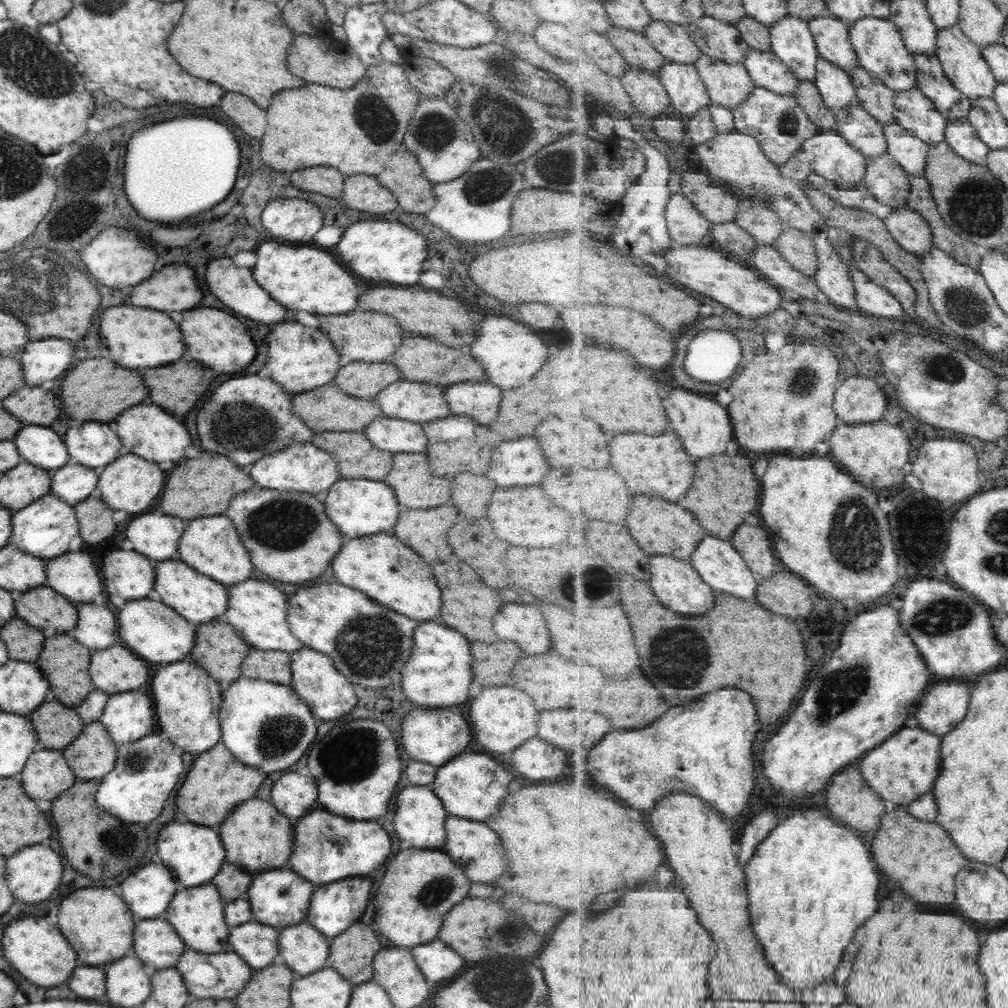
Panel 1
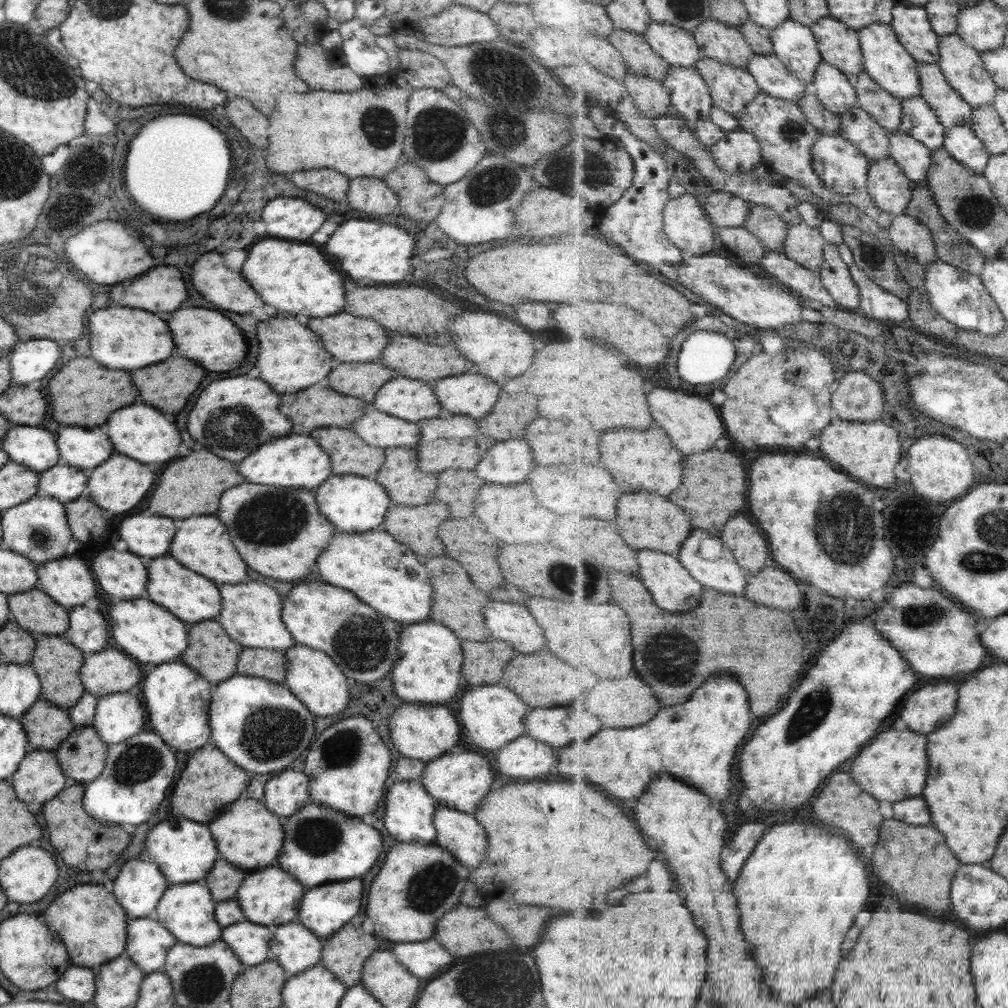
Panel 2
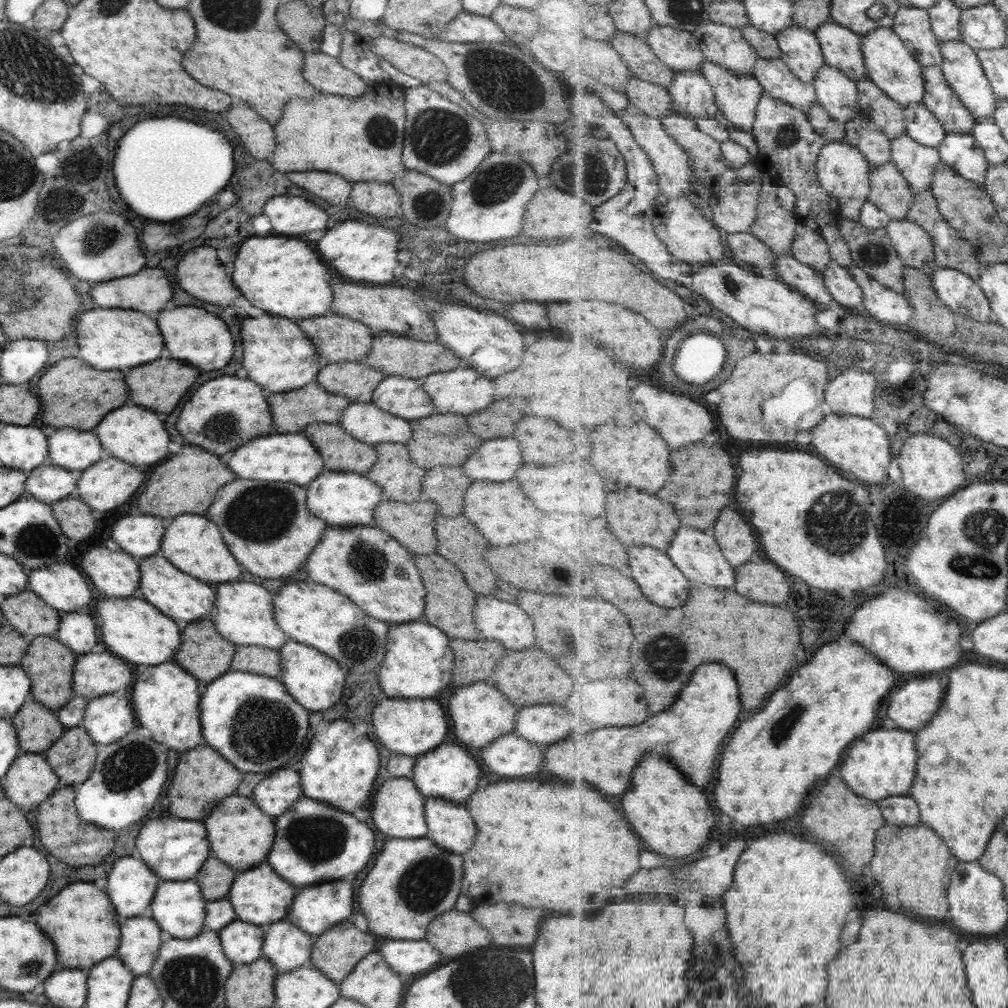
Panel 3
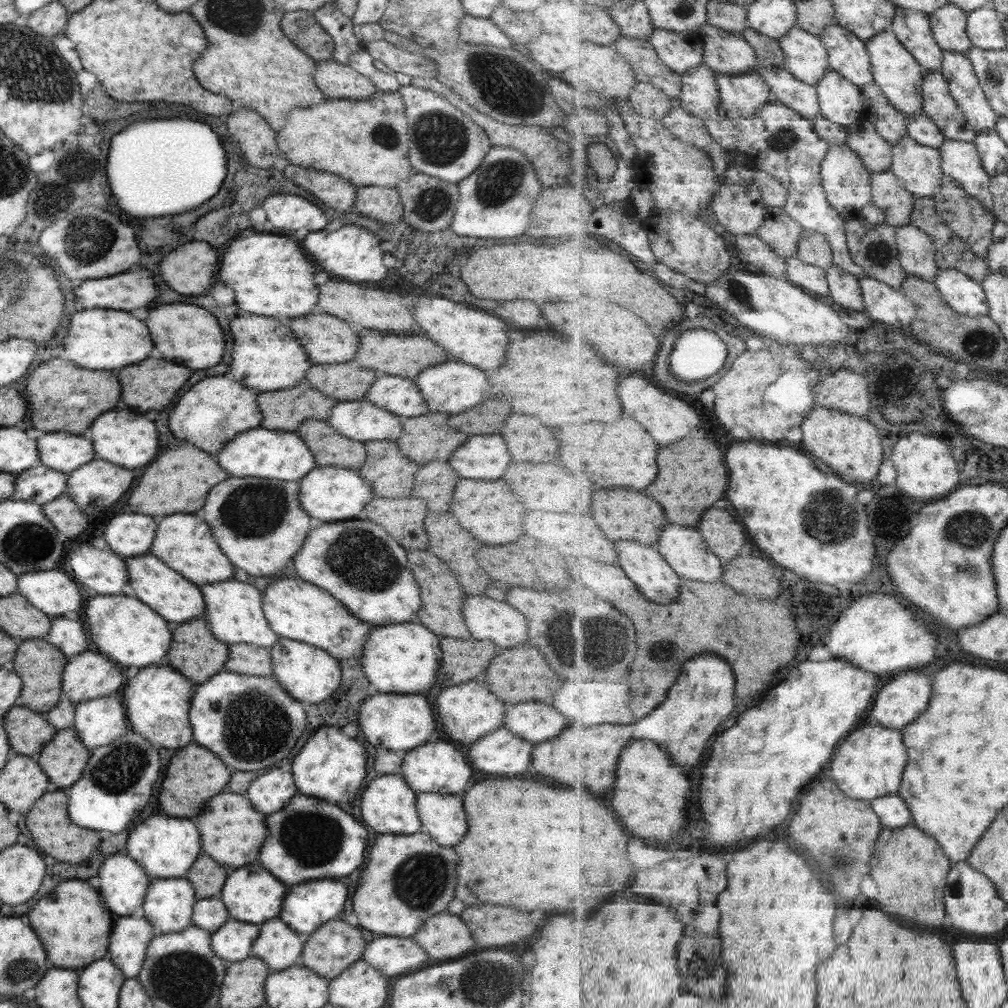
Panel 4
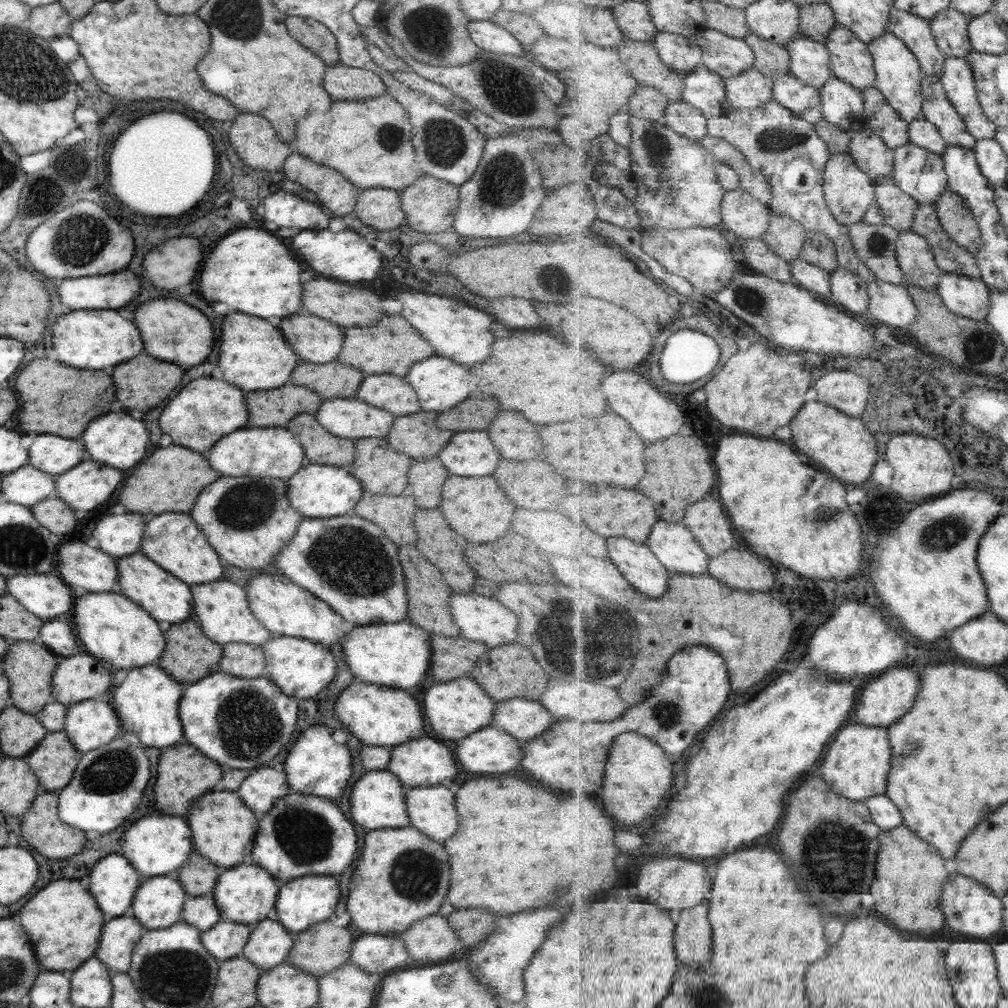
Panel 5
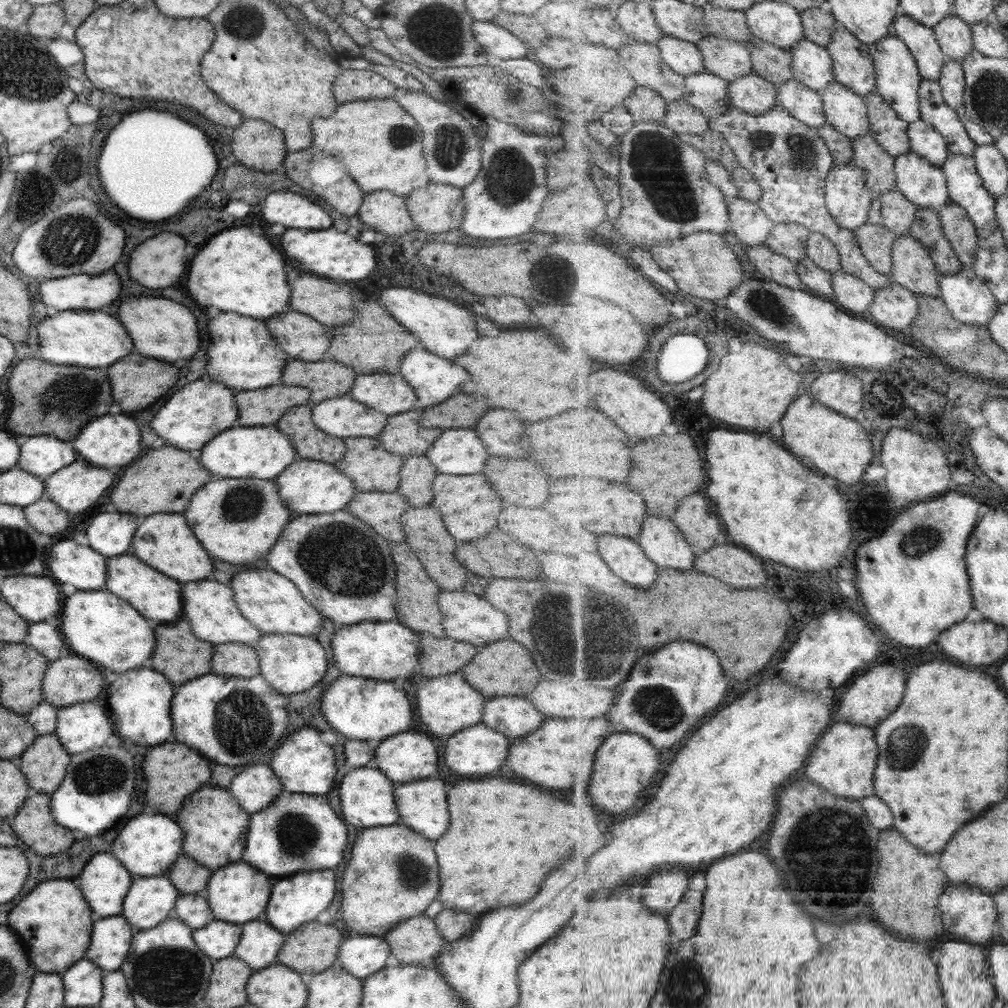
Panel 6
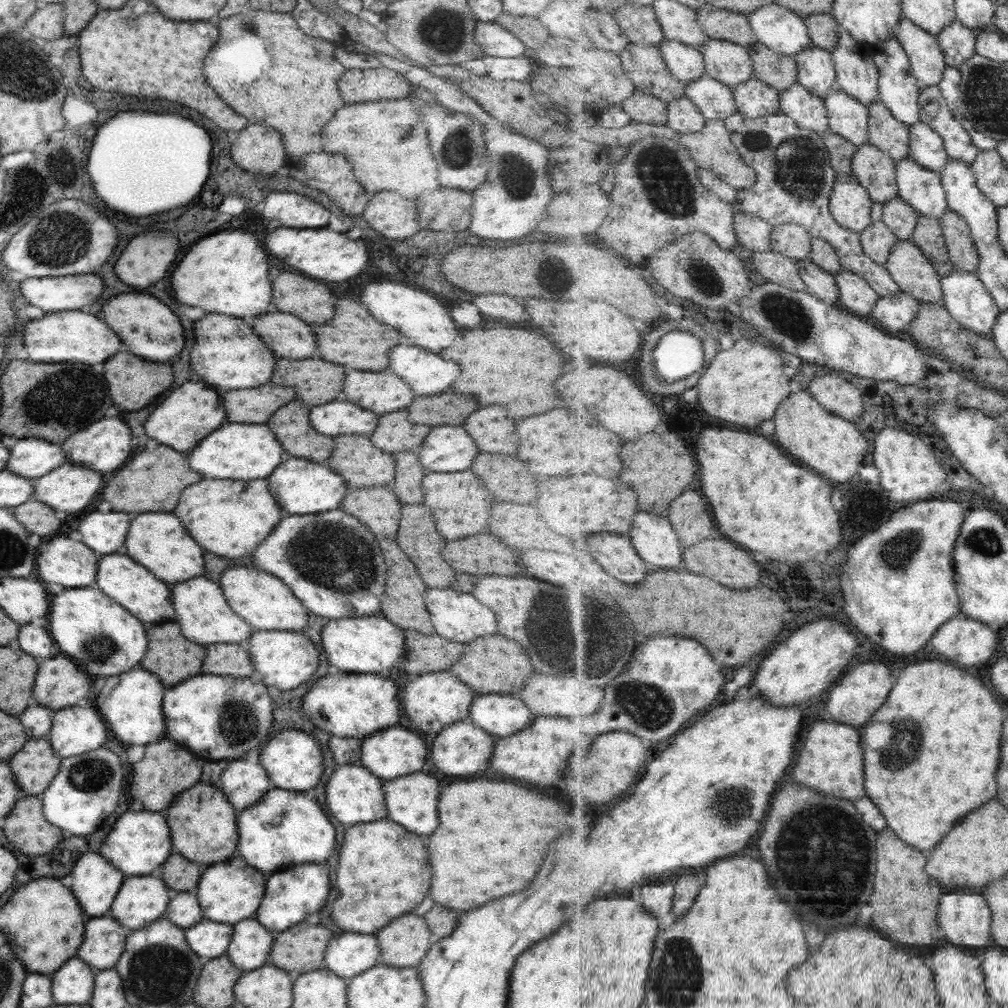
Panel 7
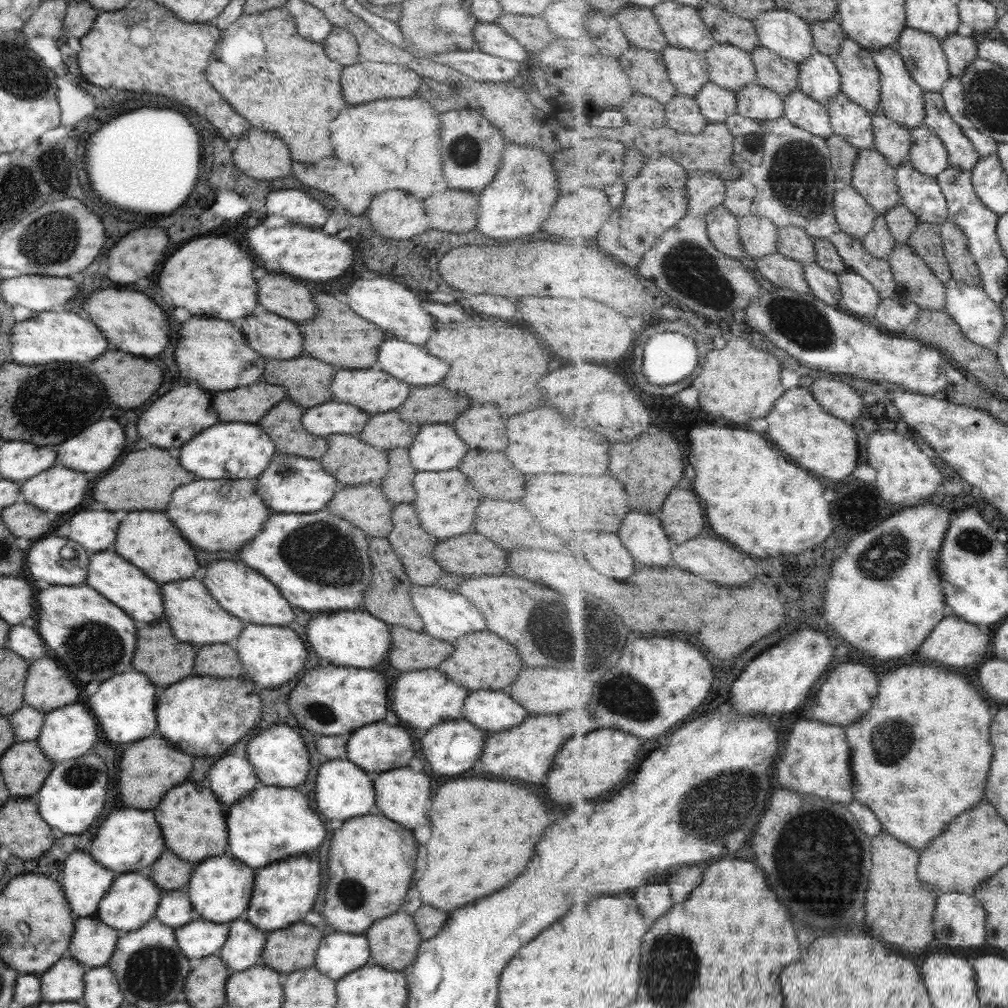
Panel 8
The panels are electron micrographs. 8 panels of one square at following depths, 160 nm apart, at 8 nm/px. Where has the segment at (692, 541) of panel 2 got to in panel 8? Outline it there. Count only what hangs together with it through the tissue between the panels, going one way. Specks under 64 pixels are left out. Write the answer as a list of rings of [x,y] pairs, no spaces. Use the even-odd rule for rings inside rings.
[[[629,512],[619,536],[625,540],[624,545],[632,552],[633,558],[639,560],[639,566],[675,566],[671,554],[674,543],[668,537],[663,521],[657,516]]]

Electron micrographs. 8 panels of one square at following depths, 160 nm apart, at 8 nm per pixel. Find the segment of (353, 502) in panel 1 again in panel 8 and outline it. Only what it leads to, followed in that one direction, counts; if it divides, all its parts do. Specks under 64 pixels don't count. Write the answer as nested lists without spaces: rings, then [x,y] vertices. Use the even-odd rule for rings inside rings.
[[[275,453],[271,457],[269,466],[255,479],[254,488],[257,496],[261,496],[263,504],[269,508],[270,512],[283,514],[309,514],[321,510],[333,496],[336,482],[333,476],[321,470],[318,460],[315,462],[315,460],[295,458],[287,453]]]

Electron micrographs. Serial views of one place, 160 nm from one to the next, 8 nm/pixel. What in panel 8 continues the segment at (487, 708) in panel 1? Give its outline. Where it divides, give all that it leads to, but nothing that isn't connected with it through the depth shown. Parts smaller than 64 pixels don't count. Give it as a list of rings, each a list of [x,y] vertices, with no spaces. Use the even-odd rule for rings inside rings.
[[[437,668],[407,671],[407,674],[401,674],[396,678],[395,688],[392,690],[392,710],[403,724],[411,728],[429,730],[435,724],[441,724],[445,720],[461,718],[461,706],[465,694],[467,692],[461,686],[449,682],[443,674],[439,674]]]

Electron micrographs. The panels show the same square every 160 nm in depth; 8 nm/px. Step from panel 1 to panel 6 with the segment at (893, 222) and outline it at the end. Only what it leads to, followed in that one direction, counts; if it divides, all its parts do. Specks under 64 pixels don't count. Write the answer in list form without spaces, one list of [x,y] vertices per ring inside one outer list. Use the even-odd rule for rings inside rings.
[[[900,235],[892,252],[894,282],[904,285],[917,295],[940,297],[943,273],[924,244],[909,235]]]

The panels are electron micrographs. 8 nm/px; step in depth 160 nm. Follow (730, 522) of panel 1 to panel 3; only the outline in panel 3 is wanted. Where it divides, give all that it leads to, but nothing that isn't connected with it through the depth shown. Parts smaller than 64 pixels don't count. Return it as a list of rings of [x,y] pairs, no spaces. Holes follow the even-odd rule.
[[[689,444],[681,450],[673,450],[673,480],[657,496],[675,504],[681,512],[681,522],[691,527],[707,530],[713,529],[713,522],[719,520],[719,512],[731,502],[737,484],[737,470],[731,462],[729,452],[707,446],[707,444]]]

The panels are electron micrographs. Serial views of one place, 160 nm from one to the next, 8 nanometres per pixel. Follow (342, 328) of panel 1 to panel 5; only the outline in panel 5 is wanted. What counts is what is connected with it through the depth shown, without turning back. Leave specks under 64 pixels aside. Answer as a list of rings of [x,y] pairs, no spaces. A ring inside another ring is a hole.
[[[289,316],[279,326],[283,340],[297,354],[299,360],[313,364],[327,364],[335,360],[341,348],[341,330],[315,316]]]

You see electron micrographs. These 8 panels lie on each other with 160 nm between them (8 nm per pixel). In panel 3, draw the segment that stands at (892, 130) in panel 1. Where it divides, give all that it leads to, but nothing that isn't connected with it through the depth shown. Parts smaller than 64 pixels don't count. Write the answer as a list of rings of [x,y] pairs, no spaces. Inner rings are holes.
[[[908,134],[892,139],[892,160],[911,184],[913,193],[931,191],[936,168],[941,163],[938,148],[921,144]]]

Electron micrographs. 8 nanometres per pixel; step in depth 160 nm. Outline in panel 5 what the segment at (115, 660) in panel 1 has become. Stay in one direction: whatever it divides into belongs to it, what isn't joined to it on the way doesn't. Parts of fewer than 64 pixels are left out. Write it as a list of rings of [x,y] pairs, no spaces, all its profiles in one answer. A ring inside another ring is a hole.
[[[92,656],[62,658],[51,677],[51,696],[66,707],[82,700],[101,699],[111,689],[111,672]]]

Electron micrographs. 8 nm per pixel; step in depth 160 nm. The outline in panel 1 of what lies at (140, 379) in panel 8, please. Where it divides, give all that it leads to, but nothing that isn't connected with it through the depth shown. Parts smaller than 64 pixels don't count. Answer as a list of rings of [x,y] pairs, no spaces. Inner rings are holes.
[[[175,360],[167,366],[161,368],[147,368],[143,374],[143,382],[149,390],[149,400],[161,408],[165,408],[165,412],[169,412],[171,416],[183,418],[189,408],[195,404],[195,400],[199,400],[199,396],[203,394],[203,390],[207,388],[207,384],[213,380],[215,372],[197,364],[195,360]]]

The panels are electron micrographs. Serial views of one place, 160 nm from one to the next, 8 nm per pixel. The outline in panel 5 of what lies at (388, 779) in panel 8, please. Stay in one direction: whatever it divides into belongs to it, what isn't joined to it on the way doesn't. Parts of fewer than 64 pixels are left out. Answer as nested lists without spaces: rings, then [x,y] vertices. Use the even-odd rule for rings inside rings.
[[[439,784],[410,788],[404,793],[409,826],[436,843],[447,840],[457,830],[453,794],[447,788]]]

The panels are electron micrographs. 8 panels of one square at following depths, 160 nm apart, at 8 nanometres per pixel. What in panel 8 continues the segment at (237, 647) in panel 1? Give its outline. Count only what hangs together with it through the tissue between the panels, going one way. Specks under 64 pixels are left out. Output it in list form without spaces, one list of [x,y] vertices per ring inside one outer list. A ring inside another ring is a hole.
[[[151,622],[151,624],[135,624],[137,634],[135,634],[135,654],[131,660],[133,670],[145,674],[153,686],[169,686],[180,681],[185,676],[193,674],[193,648],[189,644],[177,642],[171,632],[167,622]]]

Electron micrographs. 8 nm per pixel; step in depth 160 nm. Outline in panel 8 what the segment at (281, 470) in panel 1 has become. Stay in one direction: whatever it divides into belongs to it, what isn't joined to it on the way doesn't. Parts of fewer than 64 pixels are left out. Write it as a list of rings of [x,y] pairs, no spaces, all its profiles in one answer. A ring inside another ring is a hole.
[[[227,422],[227,424],[209,426],[201,430],[197,436],[193,436],[187,444],[183,444],[179,450],[179,464],[195,478],[205,480],[255,479],[259,472],[265,470],[265,466],[269,464],[269,460],[275,453],[271,439],[257,426],[243,424],[243,422]],[[229,460],[233,464],[235,462],[239,464],[239,468],[235,466],[235,474],[225,470],[225,464]]]

